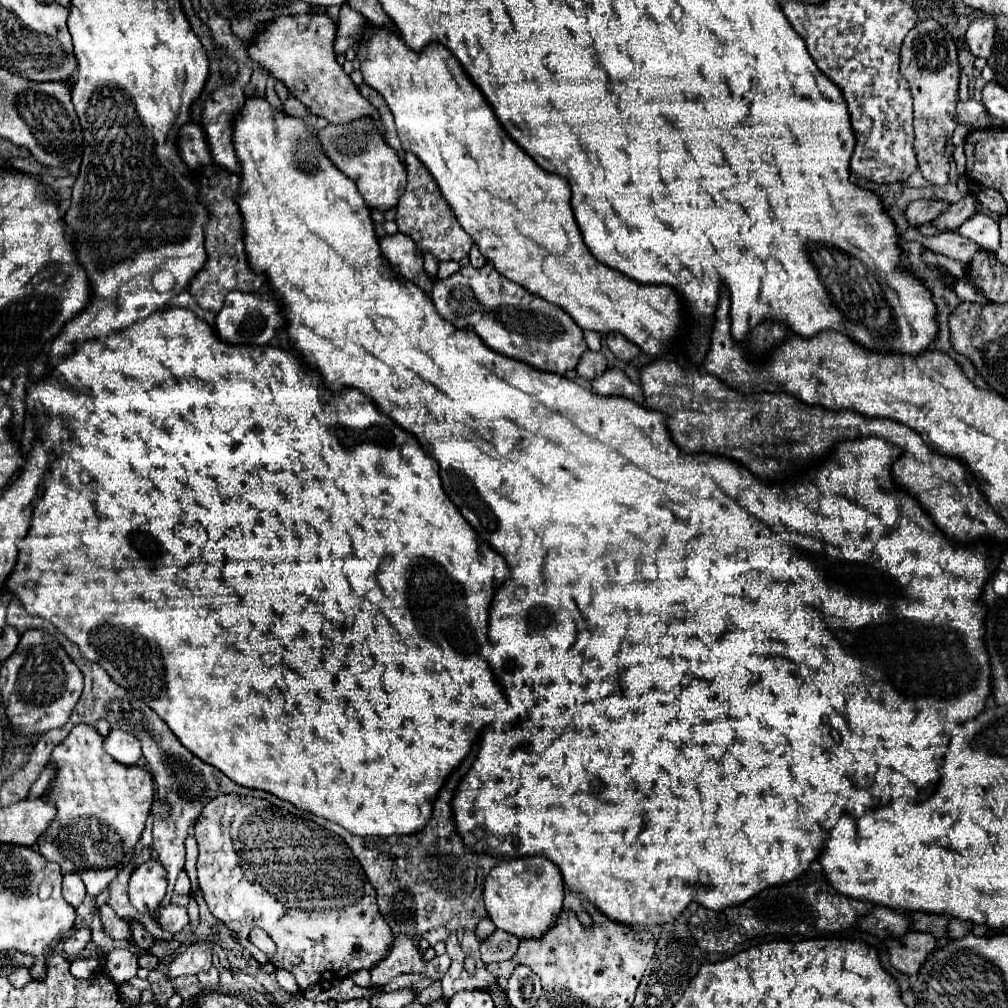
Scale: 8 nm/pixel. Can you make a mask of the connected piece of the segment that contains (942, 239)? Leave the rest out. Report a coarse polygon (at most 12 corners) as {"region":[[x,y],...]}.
{"region":[[917,228],[900,233],[903,241],[919,241],[933,253],[969,263],[977,243],[957,231],[925,237]]}

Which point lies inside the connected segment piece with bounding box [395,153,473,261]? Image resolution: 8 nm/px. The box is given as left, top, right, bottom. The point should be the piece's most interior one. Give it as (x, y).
(422, 213)

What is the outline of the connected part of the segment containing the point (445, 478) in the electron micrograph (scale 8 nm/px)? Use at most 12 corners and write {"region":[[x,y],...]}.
{"region":[[233,119],[293,349],[513,577],[465,845],[631,927],[933,793],[995,547],[489,349]]}

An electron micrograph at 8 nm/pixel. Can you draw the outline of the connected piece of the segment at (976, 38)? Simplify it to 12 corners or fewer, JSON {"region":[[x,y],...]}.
{"region":[[991,17],[975,19],[967,45],[975,57],[989,57],[995,41]]}

